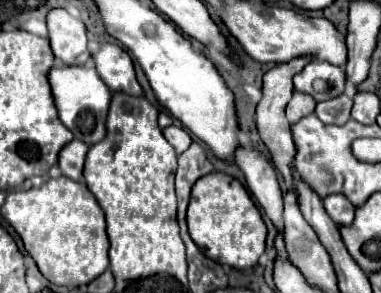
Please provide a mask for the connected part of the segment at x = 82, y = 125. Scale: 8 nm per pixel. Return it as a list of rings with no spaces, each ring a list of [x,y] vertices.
[[[92,62],[84,66],[54,66],[48,72],[48,82],[52,88],[52,96],[56,94],[54,104],[58,108],[58,116],[64,122],[64,126],[74,134],[74,138],[82,140],[88,146],[100,142],[106,134],[106,112],[112,94],[110,88],[104,86],[102,78],[96,74]]]

